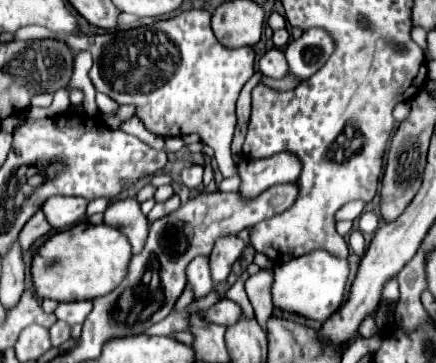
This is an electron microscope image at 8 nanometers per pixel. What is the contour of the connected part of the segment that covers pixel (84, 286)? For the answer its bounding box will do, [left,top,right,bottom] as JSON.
[31,222,131,302]

